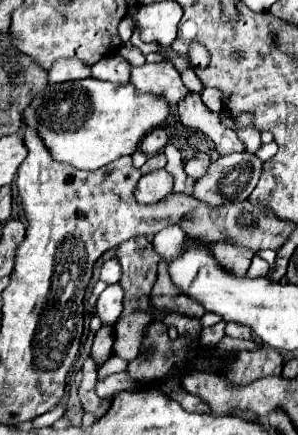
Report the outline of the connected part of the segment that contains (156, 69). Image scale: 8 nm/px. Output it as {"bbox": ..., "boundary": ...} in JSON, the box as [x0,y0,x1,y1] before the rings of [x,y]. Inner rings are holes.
{"bbox":[132,55,192,103],"boundary":[[[164,55],[164,61],[158,63],[146,63],[142,67],[132,67],[132,79],[136,91],[152,91],[158,95],[164,95],[170,103],[180,103],[192,91],[188,91],[182,85],[180,73],[174,69],[172,61]]]}

